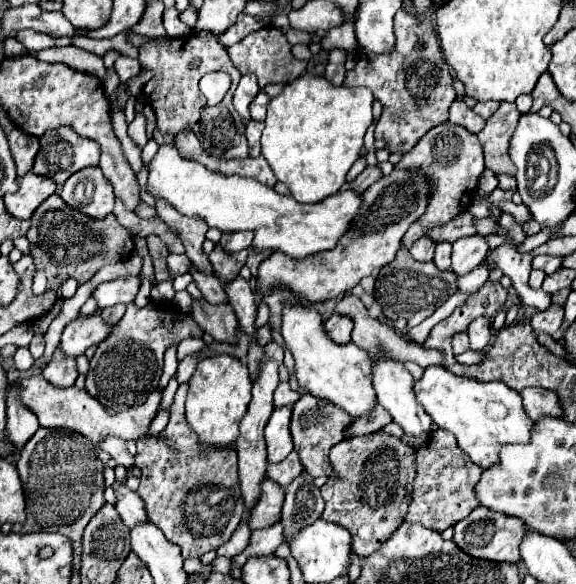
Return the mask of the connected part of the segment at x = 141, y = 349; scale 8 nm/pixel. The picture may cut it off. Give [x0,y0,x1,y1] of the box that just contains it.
[85,302,203,412]

